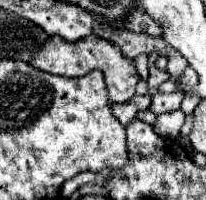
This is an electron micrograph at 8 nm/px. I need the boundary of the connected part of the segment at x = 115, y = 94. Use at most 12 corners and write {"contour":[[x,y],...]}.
{"contour":[[48,38],[34,68],[58,76],[102,70],[110,102],[126,102],[140,80],[112,42]]}

